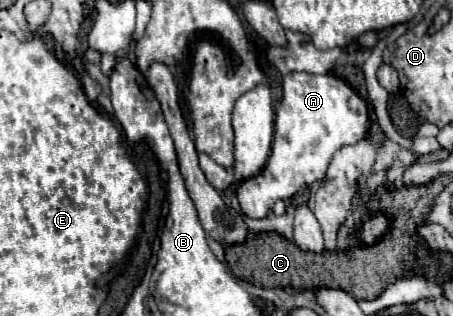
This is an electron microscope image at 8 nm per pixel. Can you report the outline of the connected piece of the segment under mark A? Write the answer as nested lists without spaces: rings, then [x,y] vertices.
[[[287,73],[283,77],[283,99],[275,117],[275,139],[269,161],[257,177],[237,185],[243,215],[265,219],[277,199],[289,199],[311,183],[321,181],[337,149],[365,139],[369,128],[367,105],[365,101],[349,105],[352,95],[353,89],[333,75]]]

